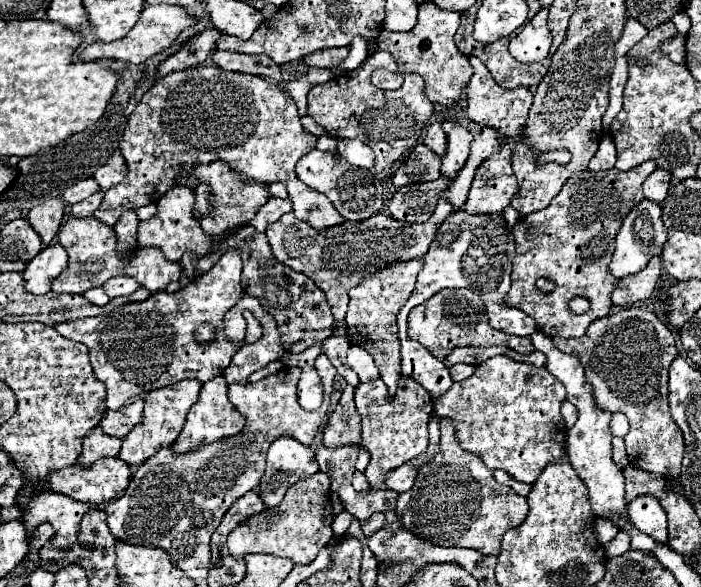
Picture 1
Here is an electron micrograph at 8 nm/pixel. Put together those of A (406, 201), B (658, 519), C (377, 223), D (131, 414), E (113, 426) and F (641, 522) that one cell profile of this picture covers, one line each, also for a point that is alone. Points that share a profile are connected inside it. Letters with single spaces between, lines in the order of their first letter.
A
B F
C
D E

